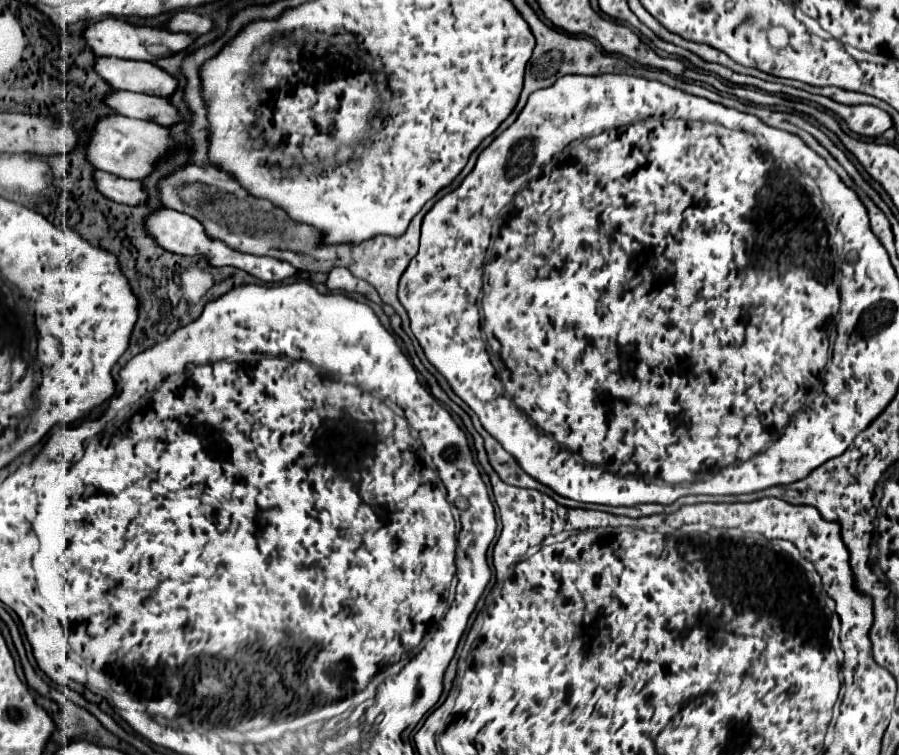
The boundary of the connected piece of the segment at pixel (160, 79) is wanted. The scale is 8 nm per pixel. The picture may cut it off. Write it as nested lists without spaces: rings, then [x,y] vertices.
[[[95,58],[95,74],[99,74],[111,88],[143,92],[153,96],[169,96],[175,92],[177,82],[151,62],[125,60],[125,58]]]

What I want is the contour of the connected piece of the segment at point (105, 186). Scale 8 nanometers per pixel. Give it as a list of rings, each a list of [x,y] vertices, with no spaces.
[[[93,170],[93,180],[95,180],[97,190],[115,202],[135,206],[147,198],[141,188],[141,182],[137,182],[137,180],[117,178],[117,176],[103,172],[103,170]]]

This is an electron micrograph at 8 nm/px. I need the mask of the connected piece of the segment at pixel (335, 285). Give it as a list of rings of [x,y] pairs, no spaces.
[[[333,268],[327,278],[327,288],[329,290],[345,290],[345,292],[361,292],[361,294],[369,296],[369,300],[375,300],[381,304],[377,292],[367,282],[355,278],[347,268]]]

